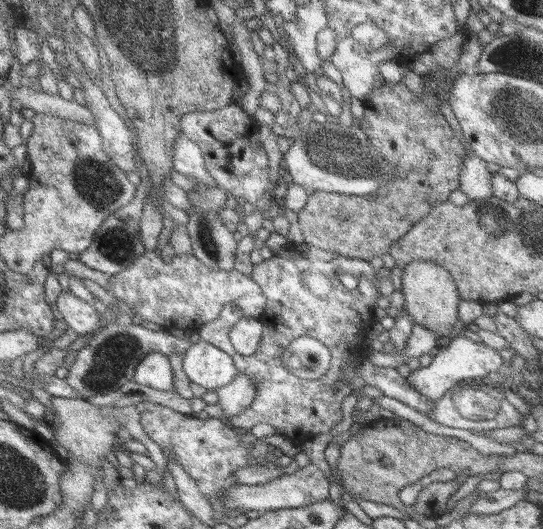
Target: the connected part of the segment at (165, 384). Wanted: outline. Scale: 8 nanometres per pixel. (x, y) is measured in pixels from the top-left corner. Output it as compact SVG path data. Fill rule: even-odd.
M149 353L140 359L131 379L139 385L147 385L157 391L173 389L173 379L167 357L159 353Z

